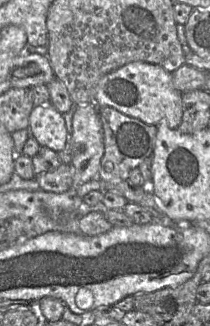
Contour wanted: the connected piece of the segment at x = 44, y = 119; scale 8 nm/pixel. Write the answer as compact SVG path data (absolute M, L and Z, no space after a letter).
M52 104L35 106L32 109L28 129L40 146L60 152L66 145L67 129L64 117Z

